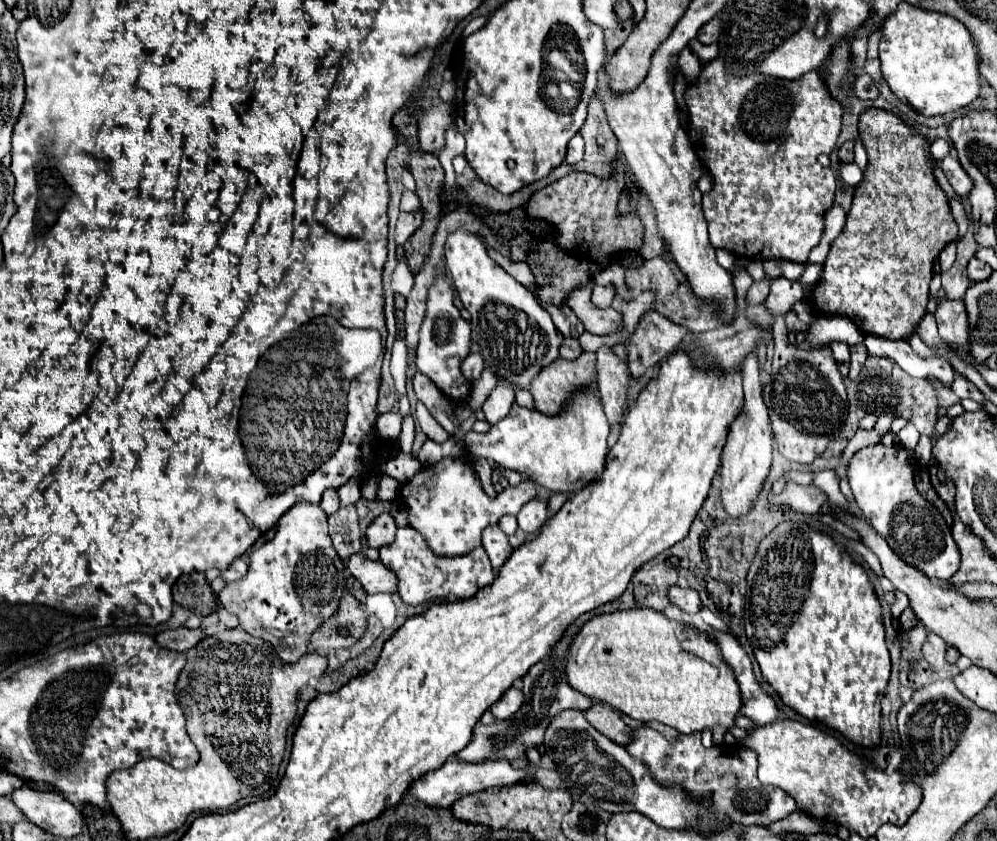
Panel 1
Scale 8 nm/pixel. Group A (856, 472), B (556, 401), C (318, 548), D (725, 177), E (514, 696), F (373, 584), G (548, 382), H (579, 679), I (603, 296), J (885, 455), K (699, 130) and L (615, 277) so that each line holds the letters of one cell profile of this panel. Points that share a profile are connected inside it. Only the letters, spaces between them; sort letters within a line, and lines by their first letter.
A J
B G
C
D K
E
F
H
I
L

